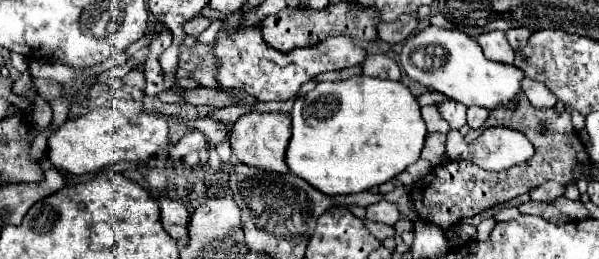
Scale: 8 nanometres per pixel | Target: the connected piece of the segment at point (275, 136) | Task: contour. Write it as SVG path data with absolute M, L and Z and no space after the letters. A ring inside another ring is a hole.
M250 112L240 116L240 120L232 126L230 134L230 148L232 158L240 164L264 170L264 172L276 172L276 174L288 174L290 168L286 166L286 148L290 140L290 116L280 112Z

